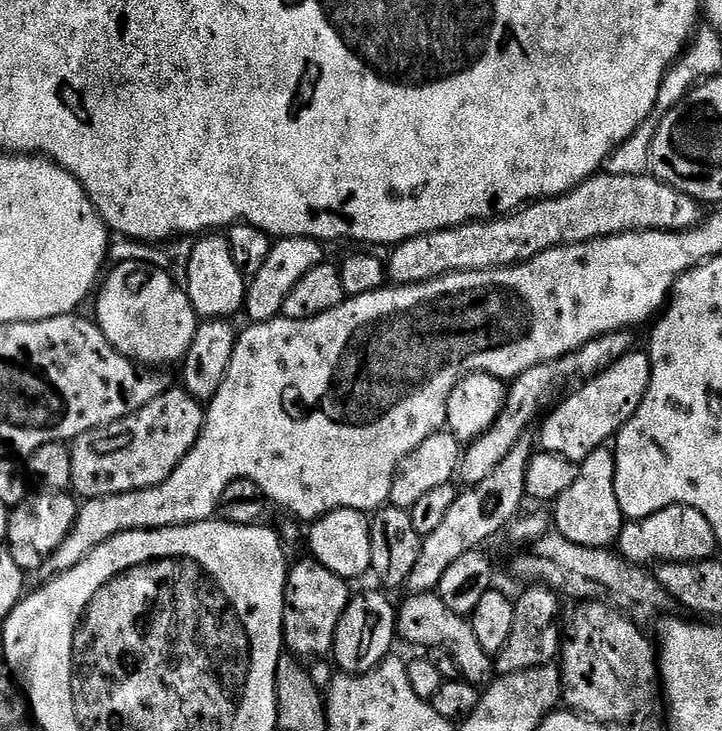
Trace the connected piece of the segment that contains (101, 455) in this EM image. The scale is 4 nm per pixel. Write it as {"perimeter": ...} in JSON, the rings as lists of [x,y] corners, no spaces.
{"perimeter":[[[173,386],[142,410],[76,437],[70,444],[74,458],[71,491],[84,500],[93,500],[166,482],[198,442],[205,419],[205,405],[183,387]]]}

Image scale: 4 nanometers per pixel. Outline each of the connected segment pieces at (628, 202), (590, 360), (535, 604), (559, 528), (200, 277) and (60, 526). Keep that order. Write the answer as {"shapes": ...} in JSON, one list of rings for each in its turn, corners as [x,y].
{"shapes":[[[[597,174],[562,196],[537,200],[511,214],[473,220],[471,224],[403,240],[391,249],[392,257],[387,257],[388,278],[396,286],[424,284],[451,272],[486,272],[489,268],[523,264],[551,248],[581,244],[599,236],[617,236],[623,232],[681,232],[700,223],[700,208],[701,201],[671,188],[651,174]]],[[[628,330],[607,332],[606,335],[599,336],[597,340],[586,342],[580,348],[567,352],[565,356],[560,356],[557,360],[548,360],[544,364],[530,366],[530,370],[518,374],[515,380],[507,385],[508,397],[504,400],[504,409],[501,412],[499,409],[495,413],[492,425],[477,440],[471,441],[463,449],[458,473],[459,483],[471,486],[483,482],[502,463],[502,458],[506,458],[506,454],[510,454],[510,450],[514,450],[517,442],[529,431],[528,427],[539,414],[540,407],[547,402],[552,387],[559,380],[564,380],[567,376],[591,378],[600,372],[605,372],[610,366],[614,366],[614,362],[618,362],[633,351],[632,334]]],[[[528,586],[514,600],[514,626],[506,646],[494,657],[494,668],[499,675],[518,674],[518,670],[530,670],[534,666],[546,666],[559,657],[562,647],[562,620],[560,624],[560,600],[551,588]]],[[[608,446],[599,448],[594,450],[594,454],[579,461],[579,465],[580,473],[578,478],[574,478],[570,490],[566,490],[566,494],[562,494],[554,501],[555,531],[570,538],[570,542],[578,542],[578,546],[606,548],[615,545],[626,523],[626,517],[618,506],[618,494],[614,491],[615,451]]],[[[204,234],[199,237],[200,240],[192,248],[192,253],[188,256],[188,284],[186,283],[186,291],[190,302],[192,303],[192,308],[195,310],[197,317],[203,318],[205,320],[222,320],[225,318],[235,317],[235,312],[238,313],[244,307],[244,293],[246,291],[246,277],[242,270],[238,270],[238,262],[234,262],[234,254],[230,248],[230,242],[228,241],[227,235],[224,234]]],[[[47,490],[37,493],[37,496],[36,493],[28,495],[17,508],[11,509],[6,541],[10,554],[14,554],[14,562],[18,562],[18,566],[26,574],[39,573],[46,558],[50,558],[50,554],[54,554],[58,546],[62,546],[66,534],[70,534],[74,526],[78,511],[78,500],[75,495]]]]}

